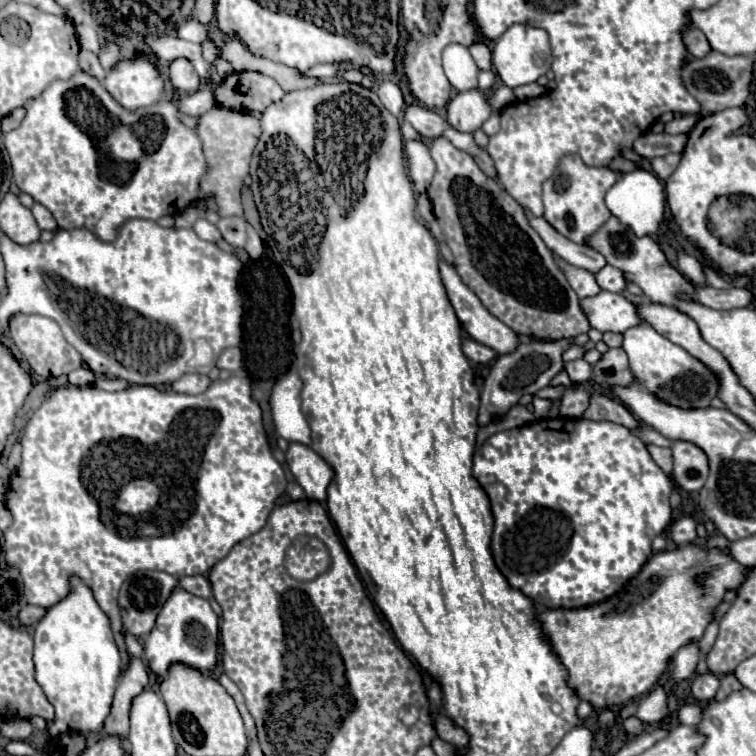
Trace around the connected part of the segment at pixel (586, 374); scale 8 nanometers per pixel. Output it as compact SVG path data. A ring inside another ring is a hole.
M581 358L569 362L565 368L567 368L567 374L569 374L569 378L571 378L573 382L583 384L583 382L587 382L587 380L591 378L591 364L587 364L587 362L581 360Z

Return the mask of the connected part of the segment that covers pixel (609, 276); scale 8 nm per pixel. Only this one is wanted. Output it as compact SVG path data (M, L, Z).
M609 264L603 266L599 272L595 272L595 280L601 290L623 292L627 288L627 282L623 280L623 272L619 272L617 268L611 268Z

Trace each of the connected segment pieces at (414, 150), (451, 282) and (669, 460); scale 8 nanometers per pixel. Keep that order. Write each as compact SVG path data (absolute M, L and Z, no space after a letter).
M407 140L405 154L407 154L407 168L409 168L411 182L415 186L415 192L423 194L435 174L435 162L431 160L429 148L421 140Z
M441 262L441 264L439 264L439 270L441 270L441 278L443 278L443 284L445 284L447 296L449 296L451 304L453 304L453 308L455 308L455 314L457 314L461 326L467 330L467 334L469 334L473 340L477 340L477 342L489 346L491 350L495 350L495 352L501 354L501 356L515 352L515 348L519 346L519 336L517 336L509 326L505 326L501 320L497 320L495 316L491 316L491 314L487 312L487 308L483 308L481 300L461 282L459 274L455 272L455 268L453 268L451 264Z
M649 446L649 454L653 456L653 460L657 462L657 466L667 472L671 476L671 468L673 468L673 456L669 448L657 448L657 446Z

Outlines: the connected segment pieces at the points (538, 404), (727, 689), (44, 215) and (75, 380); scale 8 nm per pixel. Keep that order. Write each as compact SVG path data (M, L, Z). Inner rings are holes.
M537 396L533 397L533 407L535 418L537 420L543 420L548 417L549 409L552 405L552 400L541 399Z
M729 674L729 676L723 676L721 678L721 688L719 688L719 692L717 692L717 696L715 696L715 700L725 700L731 692L735 692L735 690L741 690L743 686L739 684L739 680L733 676L733 674Z
M33 204L31 212L33 212L33 216L35 216L35 220L37 220L37 224L39 224L41 230L51 230L51 232L57 230L57 222L55 222L55 218L51 216L51 212L45 206Z
M81 366L79 370L73 370L69 374L69 384L73 384L73 386L91 386L93 380L95 380L95 374L85 366Z

